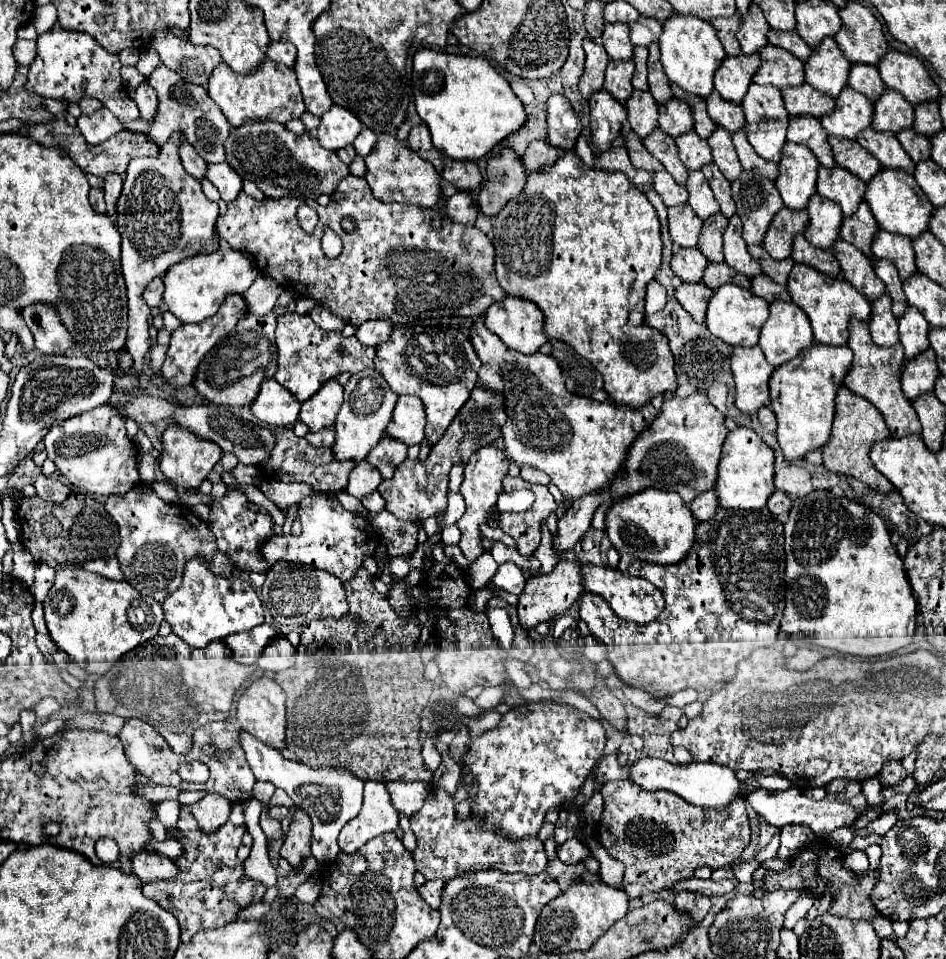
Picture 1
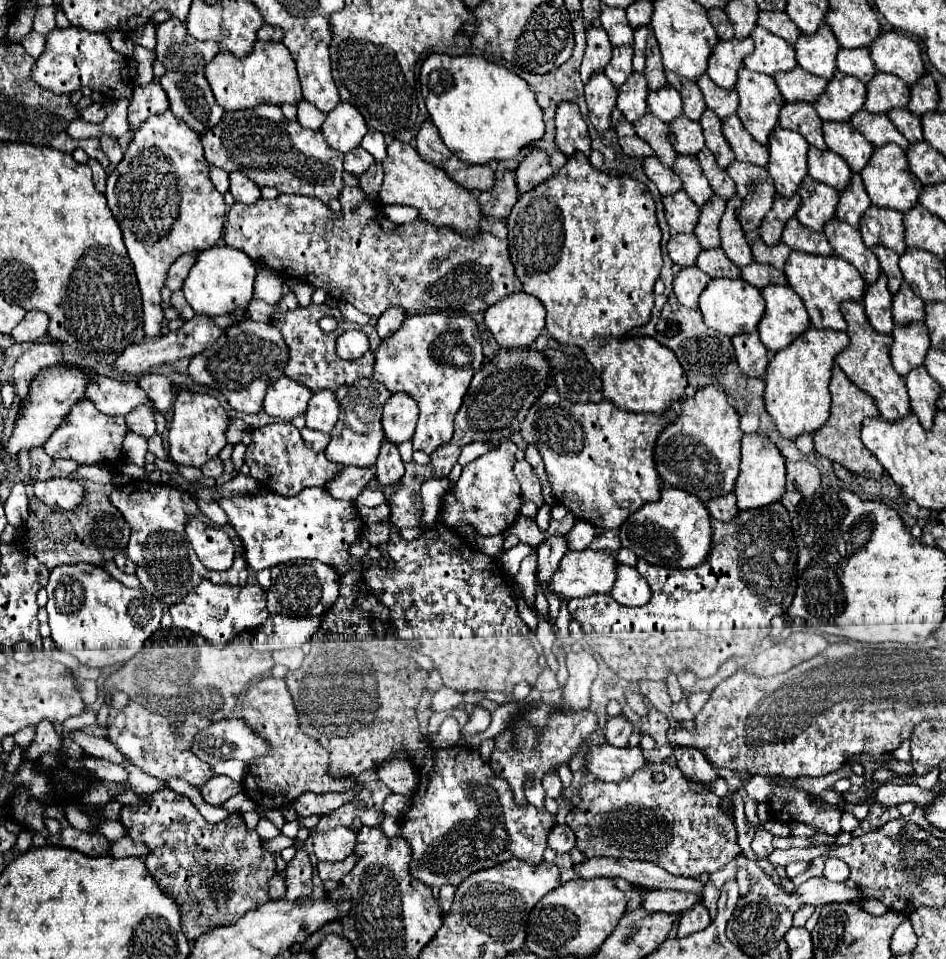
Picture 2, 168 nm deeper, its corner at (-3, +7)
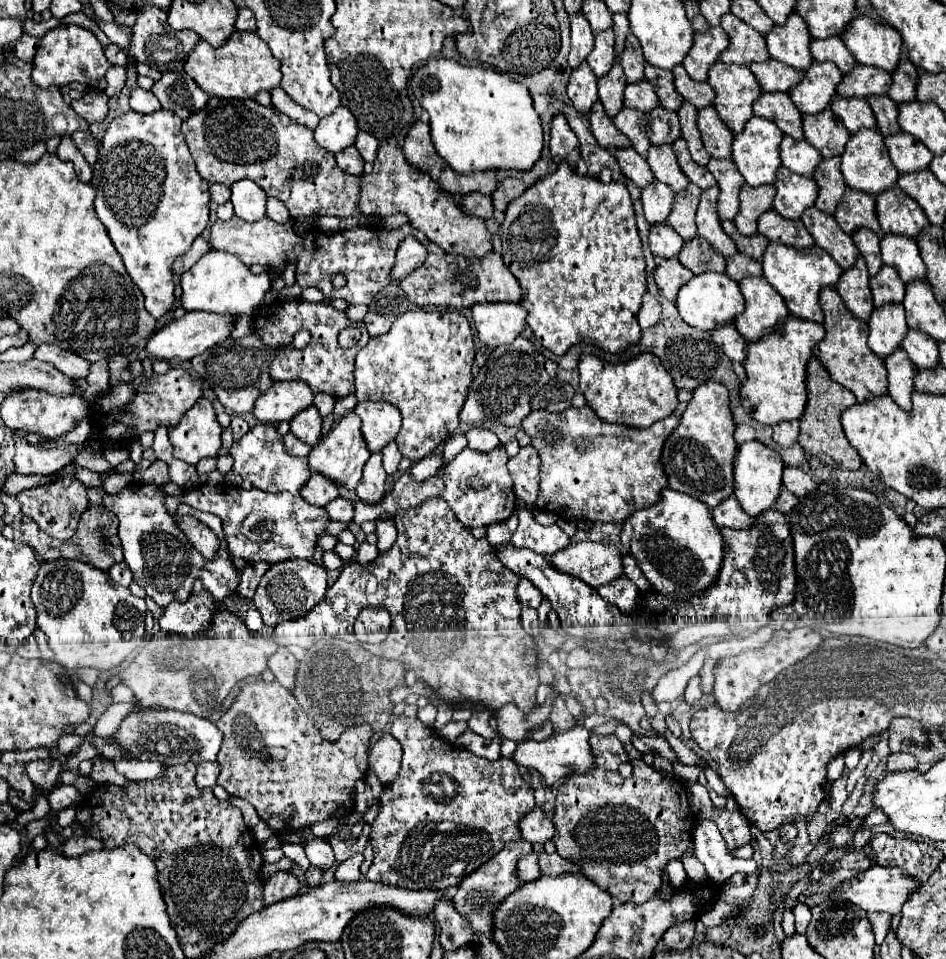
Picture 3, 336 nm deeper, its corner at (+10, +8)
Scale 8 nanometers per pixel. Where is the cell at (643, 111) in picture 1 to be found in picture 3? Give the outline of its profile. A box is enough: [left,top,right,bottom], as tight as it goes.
[598,61,628,117]

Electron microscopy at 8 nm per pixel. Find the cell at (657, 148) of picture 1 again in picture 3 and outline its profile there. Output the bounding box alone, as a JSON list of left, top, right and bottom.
[614,107,650,157]

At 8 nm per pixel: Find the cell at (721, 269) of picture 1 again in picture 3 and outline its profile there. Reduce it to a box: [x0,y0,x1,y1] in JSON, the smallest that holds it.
[678,237,726,275]

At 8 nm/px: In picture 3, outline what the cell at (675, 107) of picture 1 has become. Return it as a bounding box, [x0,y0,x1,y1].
[624,81,658,113]

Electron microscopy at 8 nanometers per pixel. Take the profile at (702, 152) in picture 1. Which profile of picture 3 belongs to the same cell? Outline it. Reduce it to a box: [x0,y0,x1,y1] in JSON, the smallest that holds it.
[648,107,682,145]

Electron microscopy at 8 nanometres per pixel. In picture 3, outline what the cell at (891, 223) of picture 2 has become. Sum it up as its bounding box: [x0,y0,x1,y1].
[834,189,884,237]

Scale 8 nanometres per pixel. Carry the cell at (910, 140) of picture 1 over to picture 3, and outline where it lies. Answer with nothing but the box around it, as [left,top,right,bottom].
[866,97,900,137]

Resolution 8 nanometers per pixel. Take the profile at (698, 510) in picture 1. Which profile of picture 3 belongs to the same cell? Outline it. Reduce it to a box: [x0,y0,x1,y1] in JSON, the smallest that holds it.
[712,495,750,529]

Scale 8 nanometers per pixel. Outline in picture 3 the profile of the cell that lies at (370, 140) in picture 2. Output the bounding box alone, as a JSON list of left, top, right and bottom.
[356,131,378,161]

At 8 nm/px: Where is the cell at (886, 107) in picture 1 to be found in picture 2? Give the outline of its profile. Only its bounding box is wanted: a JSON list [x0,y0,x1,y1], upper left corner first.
[865,72,909,112]

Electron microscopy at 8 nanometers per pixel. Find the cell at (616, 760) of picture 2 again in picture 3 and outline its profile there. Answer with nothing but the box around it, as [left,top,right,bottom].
[512,725,594,785]

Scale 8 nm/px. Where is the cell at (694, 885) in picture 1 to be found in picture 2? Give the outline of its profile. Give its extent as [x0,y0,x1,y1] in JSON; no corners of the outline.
[573,858,703,894]

